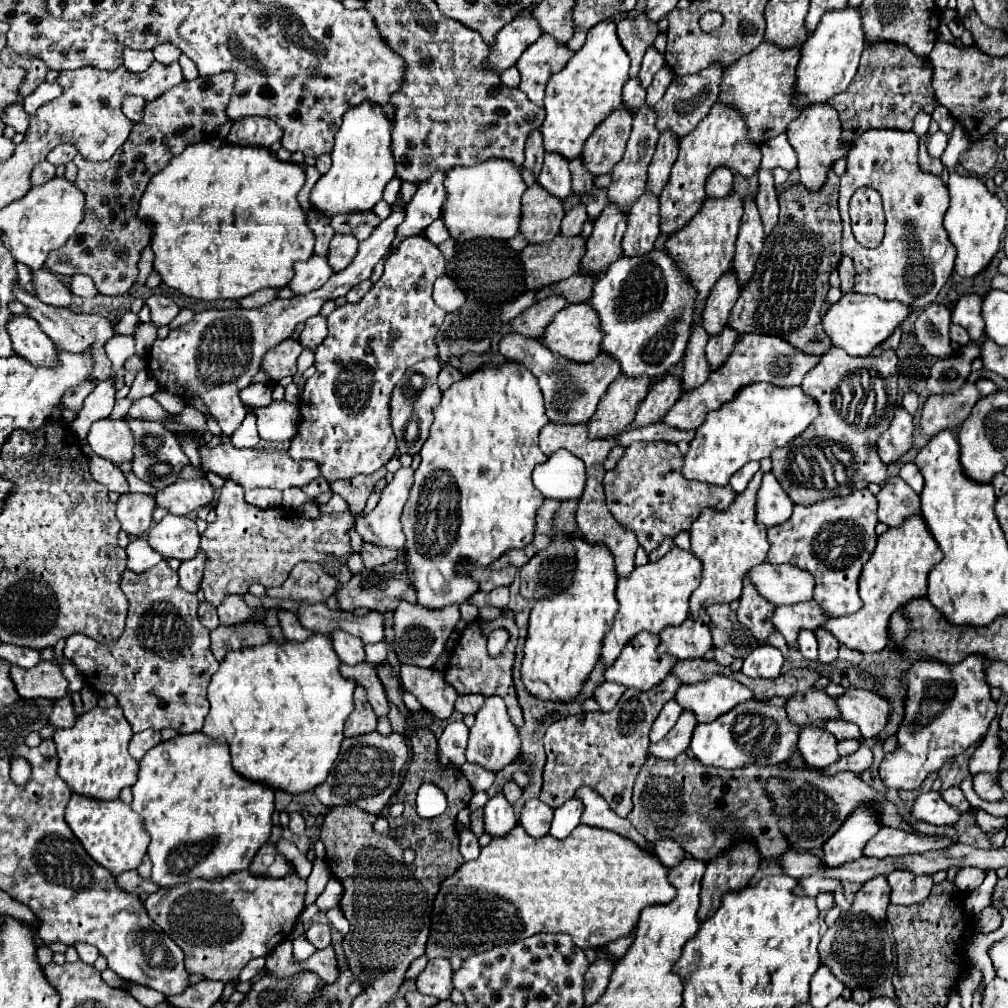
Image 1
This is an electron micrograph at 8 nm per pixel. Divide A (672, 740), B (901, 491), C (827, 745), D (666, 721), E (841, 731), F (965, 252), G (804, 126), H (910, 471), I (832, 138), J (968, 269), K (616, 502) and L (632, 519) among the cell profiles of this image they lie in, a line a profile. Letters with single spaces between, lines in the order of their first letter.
A
B
C
D
E
F J
G I
H
K L

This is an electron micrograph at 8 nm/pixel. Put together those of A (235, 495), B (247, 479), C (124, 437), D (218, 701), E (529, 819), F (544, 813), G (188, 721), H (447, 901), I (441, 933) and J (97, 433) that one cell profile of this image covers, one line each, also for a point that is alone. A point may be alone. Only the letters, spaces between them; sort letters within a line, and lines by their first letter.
A
B
C J
D
E F
G
H I

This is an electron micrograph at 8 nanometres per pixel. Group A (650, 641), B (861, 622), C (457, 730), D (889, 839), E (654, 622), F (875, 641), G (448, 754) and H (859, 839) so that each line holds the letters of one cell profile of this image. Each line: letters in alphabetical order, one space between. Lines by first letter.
A
B F
C G
D
E
H

